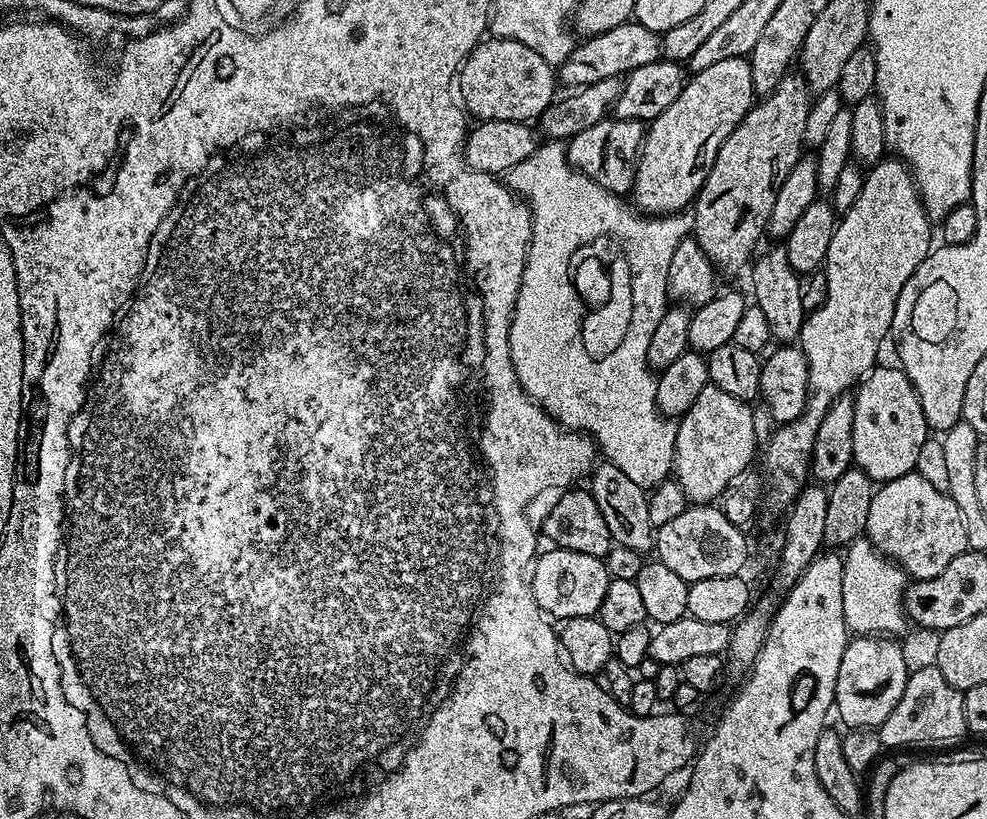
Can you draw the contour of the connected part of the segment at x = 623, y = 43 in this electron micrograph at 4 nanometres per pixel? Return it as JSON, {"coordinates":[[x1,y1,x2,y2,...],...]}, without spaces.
{"coordinates":[[629,22,622,26,614,26,614,30,606,30,597,36,581,39,573,47,571,54,559,64,558,80,563,87,565,84,568,90,579,90,594,82,602,82,602,78,623,78,628,73,638,70,638,66,650,66,650,62,661,59,661,56,661,33]]}

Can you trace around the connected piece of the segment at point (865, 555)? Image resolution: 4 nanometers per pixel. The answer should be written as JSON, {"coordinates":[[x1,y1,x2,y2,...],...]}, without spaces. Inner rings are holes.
{"coordinates":[[867,538,855,541,856,552,847,553,844,565,844,585,842,586,842,610,846,614,848,631,862,636,882,636,885,638,899,637,899,632,906,625,904,614,904,590,906,587,906,574,897,564,885,558,881,552]]}

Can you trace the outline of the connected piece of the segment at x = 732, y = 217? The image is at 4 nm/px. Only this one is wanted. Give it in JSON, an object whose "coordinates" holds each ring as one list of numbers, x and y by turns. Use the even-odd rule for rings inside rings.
{"coordinates":[[803,75,784,76,769,96,744,115,730,138,722,142,718,158,714,158,714,166,694,201,694,239,721,273,736,272,753,259,756,243,768,227,770,210,774,210,778,186,786,182,786,174,801,158,806,114,810,114,813,99]]}

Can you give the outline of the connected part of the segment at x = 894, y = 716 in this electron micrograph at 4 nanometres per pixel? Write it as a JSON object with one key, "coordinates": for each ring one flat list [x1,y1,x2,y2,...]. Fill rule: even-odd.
{"coordinates":[[935,666,920,668,917,672,916,669,909,671,906,690,902,690,902,698,898,698,898,706,890,710,890,718,886,718,886,722,880,724,878,731,881,745,888,750,896,750,892,748,944,748,947,744,956,744,968,732,963,691,950,686]]}

